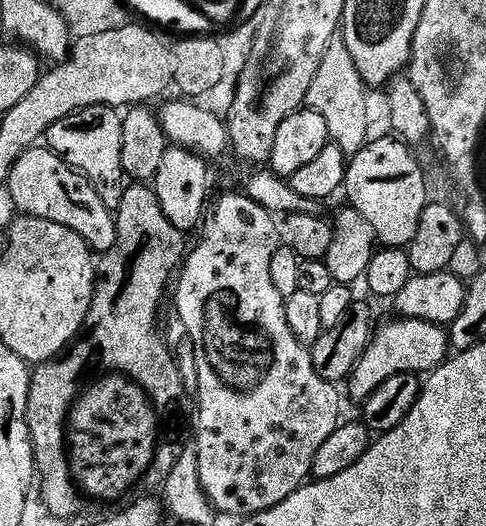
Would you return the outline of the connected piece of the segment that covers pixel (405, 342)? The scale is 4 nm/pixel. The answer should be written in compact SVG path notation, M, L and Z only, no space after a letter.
M411 317L397 320L377 326L374 336L370 339L370 346L366 348L358 366L350 374L348 397L351 402L365 402L390 376L397 373L429 375L448 360L448 354L451 352L450 338L443 326Z

